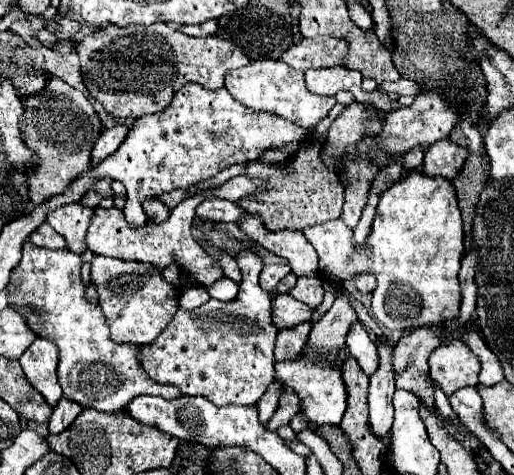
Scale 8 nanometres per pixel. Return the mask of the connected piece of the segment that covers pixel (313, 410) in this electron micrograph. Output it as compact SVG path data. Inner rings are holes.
M305 355L297 357L295 361L283 361L283 363L275 363L275 377L279 377L285 385L293 387L297 391L297 395L301 397L301 411L309 417L309 421L315 421L317 425L339 425L341 417L345 413L347 407L347 393L345 393L345 385L341 379L341 371L333 371L331 365L335 363L337 355L331 355L327 359L325 365L311 365Z

